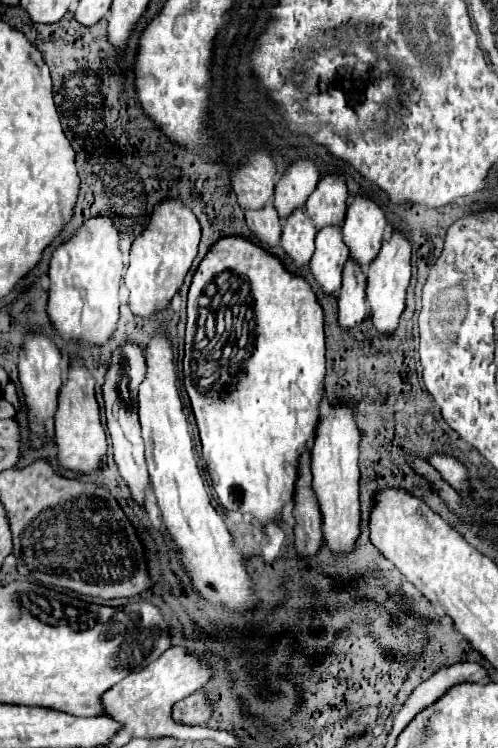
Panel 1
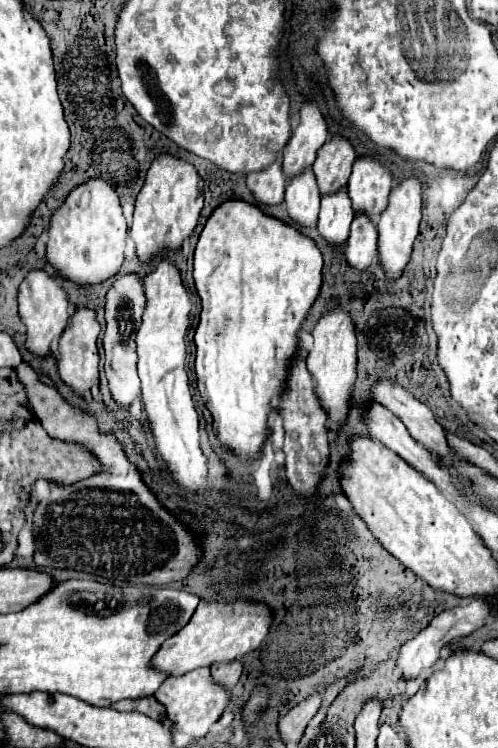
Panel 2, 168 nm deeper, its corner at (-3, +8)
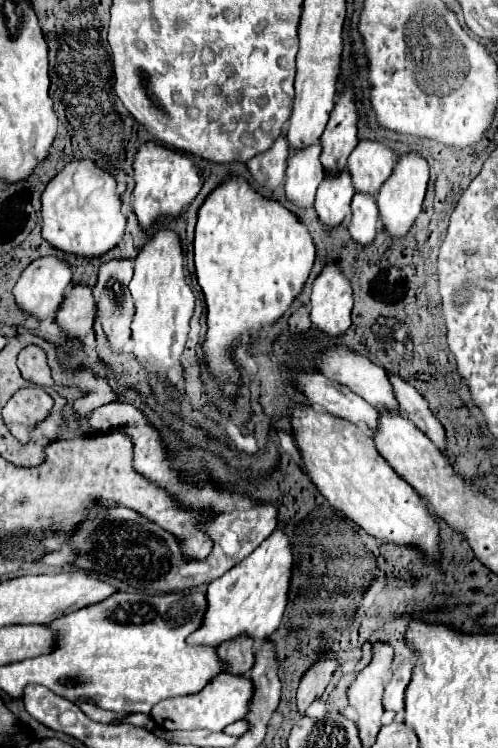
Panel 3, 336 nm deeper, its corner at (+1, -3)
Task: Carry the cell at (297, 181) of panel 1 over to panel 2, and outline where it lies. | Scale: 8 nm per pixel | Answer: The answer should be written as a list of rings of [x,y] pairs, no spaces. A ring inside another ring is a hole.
[[[307,100],[299,110],[299,124],[283,148],[283,172],[291,178],[313,166],[317,150],[327,142],[327,138],[327,122],[319,106],[315,100]]]

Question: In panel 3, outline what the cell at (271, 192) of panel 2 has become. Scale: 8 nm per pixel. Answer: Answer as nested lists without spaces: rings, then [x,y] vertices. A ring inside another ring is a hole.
[[[281,135],[273,143],[271,149],[267,149],[263,155],[257,155],[255,159],[247,161],[247,167],[249,167],[249,173],[251,173],[253,181],[261,189],[265,189],[267,193],[277,189],[285,181],[287,155],[289,155],[289,147],[287,147],[285,137]]]

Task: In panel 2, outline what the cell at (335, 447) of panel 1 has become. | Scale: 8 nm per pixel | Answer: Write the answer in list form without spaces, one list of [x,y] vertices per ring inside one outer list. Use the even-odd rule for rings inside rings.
[[[333,306],[327,310],[313,328],[313,348],[307,356],[307,368],[315,380],[317,396],[327,412],[327,428],[341,430],[341,422],[347,418],[349,412],[349,398],[355,382],[355,364],[357,364],[357,336],[355,336],[355,322],[351,316]]]

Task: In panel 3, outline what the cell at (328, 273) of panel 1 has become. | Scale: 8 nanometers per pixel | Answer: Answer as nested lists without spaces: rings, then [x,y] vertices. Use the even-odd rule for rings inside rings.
[[[341,171],[341,175],[327,175],[319,185],[315,199],[315,211],[319,215],[319,221],[327,227],[341,225],[345,217],[351,215],[353,195],[355,191],[351,187],[347,171]]]

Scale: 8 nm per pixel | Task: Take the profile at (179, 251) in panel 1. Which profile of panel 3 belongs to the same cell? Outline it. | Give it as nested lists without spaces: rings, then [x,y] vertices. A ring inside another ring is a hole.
[[[149,141],[139,147],[135,163],[135,191],[133,191],[133,211],[137,215],[137,221],[143,231],[153,227],[159,219],[167,217],[181,217],[187,207],[195,201],[203,187],[203,177],[197,165],[183,153],[171,151],[155,141]]]

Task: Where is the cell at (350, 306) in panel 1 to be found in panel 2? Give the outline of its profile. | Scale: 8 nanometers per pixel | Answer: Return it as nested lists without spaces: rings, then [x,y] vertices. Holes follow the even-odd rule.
[[[359,212],[359,216],[353,218],[351,234],[349,234],[347,246],[345,246],[345,256],[347,256],[347,262],[355,270],[363,272],[377,262],[375,228],[377,228],[377,224],[373,220],[367,220],[367,216],[363,216],[363,212]]]

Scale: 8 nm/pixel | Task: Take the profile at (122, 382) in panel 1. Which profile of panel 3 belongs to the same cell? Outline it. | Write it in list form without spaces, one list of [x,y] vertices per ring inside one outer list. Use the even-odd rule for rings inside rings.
[[[109,261],[99,269],[99,277],[95,283],[95,297],[97,297],[97,309],[101,313],[101,325],[107,335],[109,349],[115,353],[121,353],[129,347],[129,337],[131,337],[131,319],[133,319],[133,303],[131,303],[131,293],[127,291],[127,285],[133,277],[133,261]]]

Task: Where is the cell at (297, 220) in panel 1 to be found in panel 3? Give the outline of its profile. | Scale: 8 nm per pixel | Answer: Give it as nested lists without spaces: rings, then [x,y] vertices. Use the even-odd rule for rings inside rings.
[[[313,145],[307,147],[307,151],[299,151],[287,159],[285,195],[295,207],[313,207],[317,187],[323,181],[319,153],[321,145]]]

